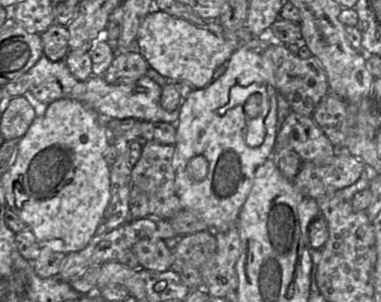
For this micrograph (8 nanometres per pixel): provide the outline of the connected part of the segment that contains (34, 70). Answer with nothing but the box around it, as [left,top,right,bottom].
[23,55,179,124]

